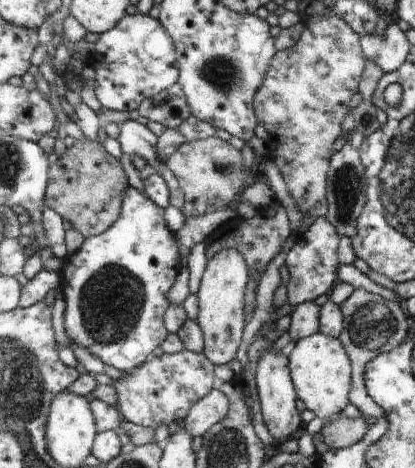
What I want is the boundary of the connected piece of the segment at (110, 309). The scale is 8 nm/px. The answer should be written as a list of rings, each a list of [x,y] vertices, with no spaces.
[[[137,188],[127,190],[119,222],[105,234],[89,238],[83,248],[77,254],[67,256],[63,264],[65,268],[59,276],[61,294],[65,300],[65,334],[71,338],[71,342],[87,348],[105,364],[127,374],[143,368],[153,358],[153,352],[171,336],[171,332],[165,328],[163,314],[167,306],[171,306],[167,292],[183,268],[181,246],[165,222],[165,208]]]

